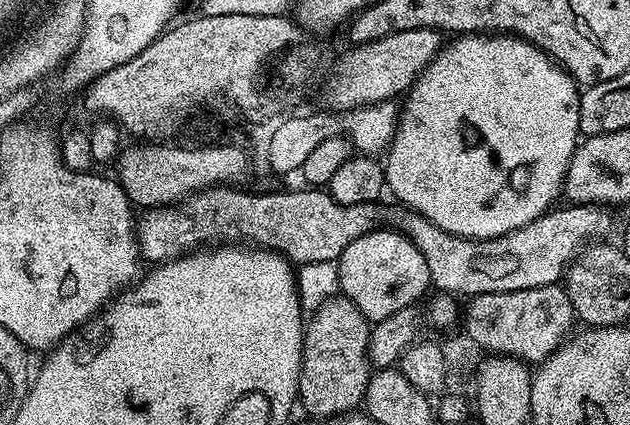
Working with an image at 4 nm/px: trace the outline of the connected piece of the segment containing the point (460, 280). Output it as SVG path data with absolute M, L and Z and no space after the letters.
M564 205L549 209L546 214L531 220L531 224L527 224L515 232L507 232L503 236L487 240L459 238L454 234L443 232L443 228L431 224L431 220L427 220L423 215L415 213L411 209L396 208L397 210L391 211L388 225L400 228L415 244L415 248L419 248L419 252L423 252L423 260L427 260L429 269L429 281L434 287L438 286L438 291L454 296L502 294L523 288L539 288L560 283L565 271L569 269L570 262L594 240L604 239L605 233L613 226L613 218L609 215L612 213L604 206Z

